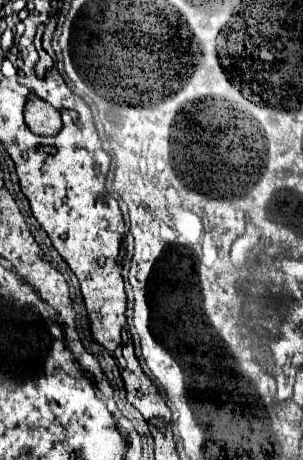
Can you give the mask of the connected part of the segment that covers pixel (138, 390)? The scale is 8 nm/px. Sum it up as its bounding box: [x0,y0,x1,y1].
[111,353,171,423]

